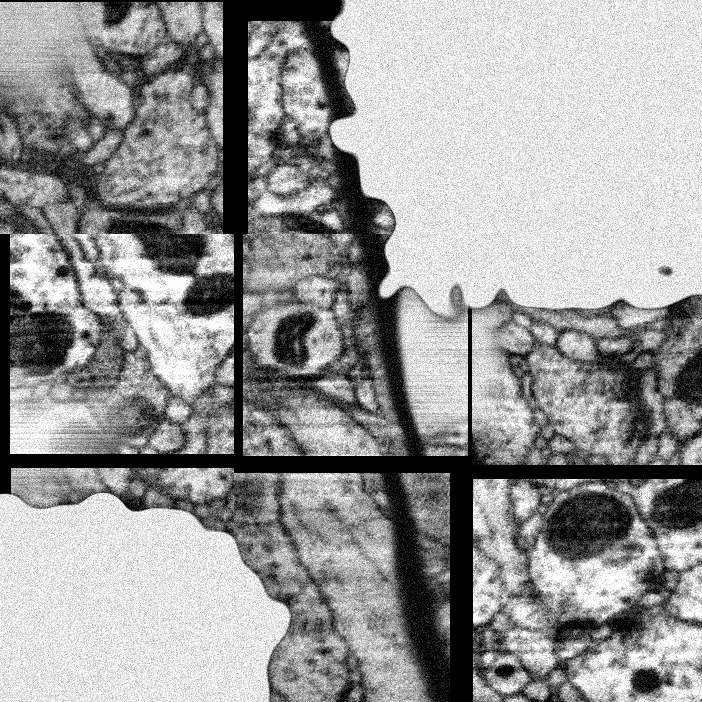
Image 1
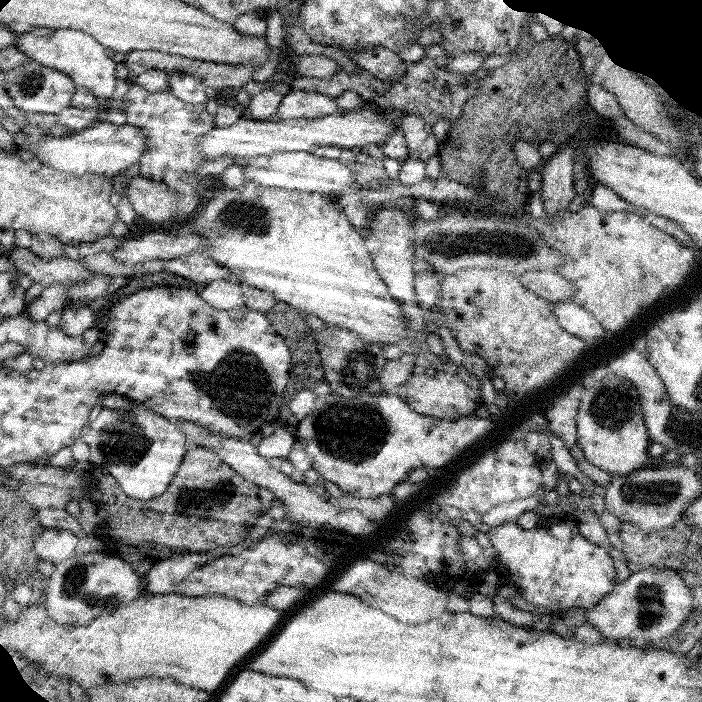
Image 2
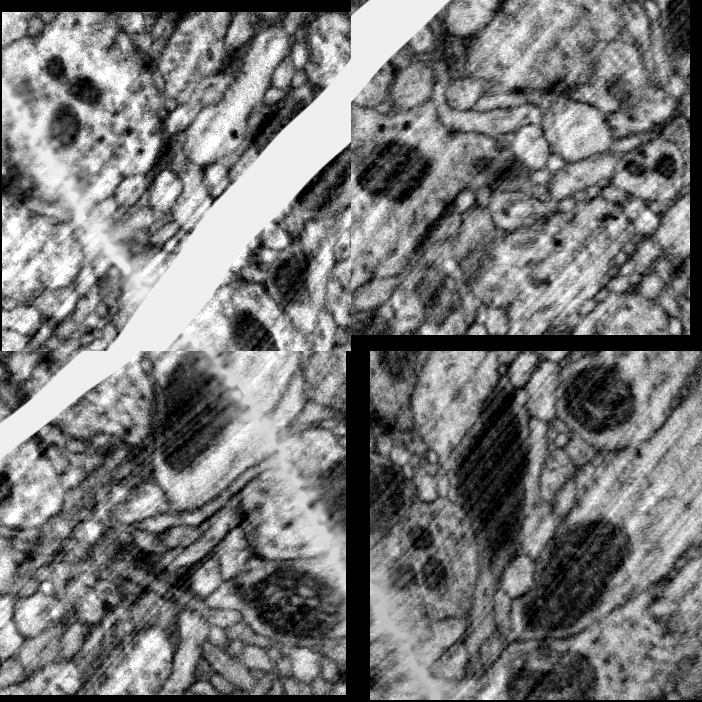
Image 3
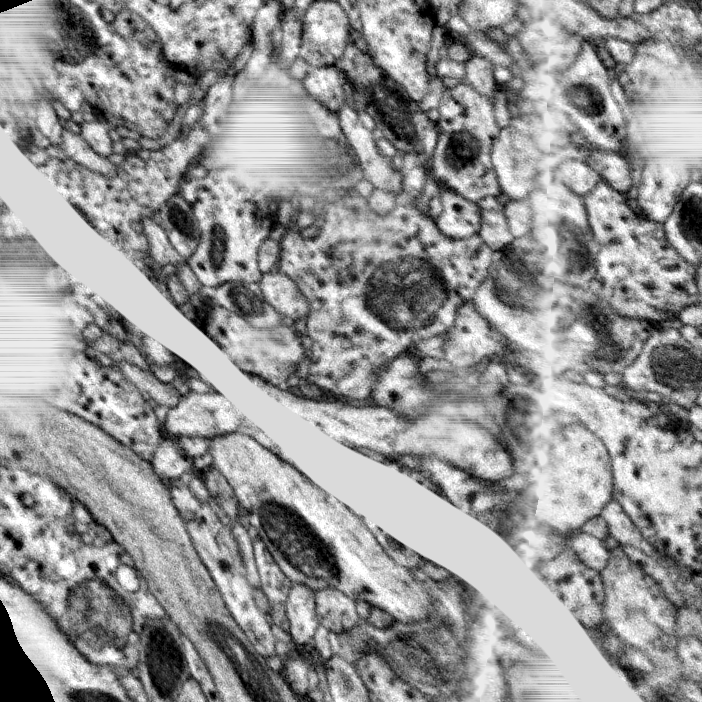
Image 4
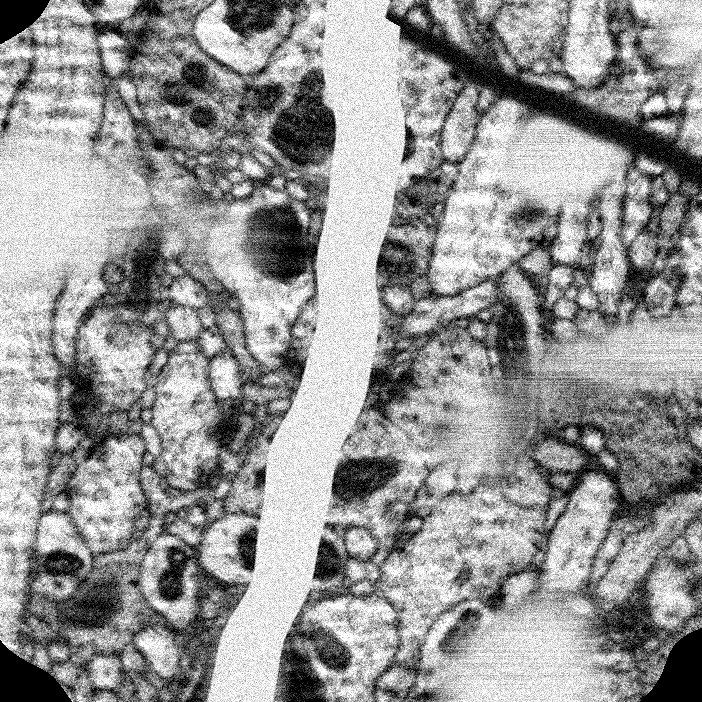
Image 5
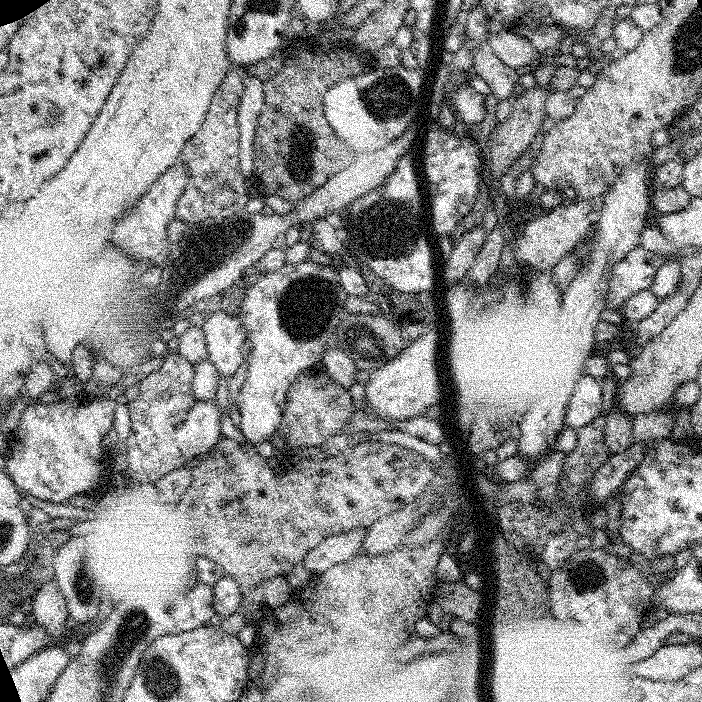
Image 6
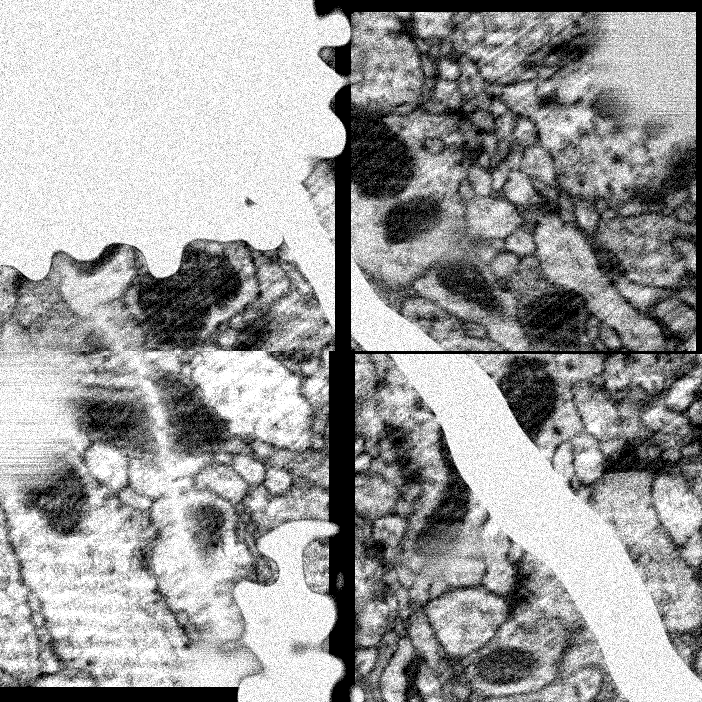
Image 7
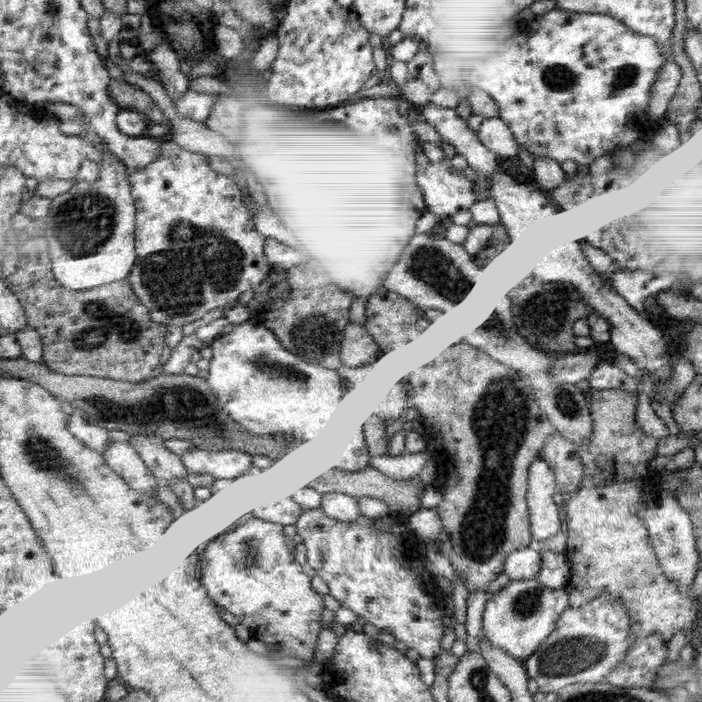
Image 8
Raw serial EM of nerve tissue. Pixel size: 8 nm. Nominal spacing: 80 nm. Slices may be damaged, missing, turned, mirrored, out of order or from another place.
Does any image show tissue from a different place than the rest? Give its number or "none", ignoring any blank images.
4

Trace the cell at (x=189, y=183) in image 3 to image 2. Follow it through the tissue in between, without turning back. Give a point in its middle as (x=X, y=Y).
(x=306, y=170)

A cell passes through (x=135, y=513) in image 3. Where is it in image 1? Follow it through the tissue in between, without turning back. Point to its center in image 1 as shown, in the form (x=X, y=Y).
(x=65, y=216)

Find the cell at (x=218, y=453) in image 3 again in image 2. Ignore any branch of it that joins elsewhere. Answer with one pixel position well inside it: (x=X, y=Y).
(x=303, y=247)

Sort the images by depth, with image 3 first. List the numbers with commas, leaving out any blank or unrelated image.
3, 7, 8, 1, 5, 2, 6

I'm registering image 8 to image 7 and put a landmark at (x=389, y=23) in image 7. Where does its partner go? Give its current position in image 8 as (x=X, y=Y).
(x=331, y=15)

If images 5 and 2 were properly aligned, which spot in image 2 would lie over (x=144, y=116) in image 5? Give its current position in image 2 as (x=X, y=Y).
(x=220, y=552)

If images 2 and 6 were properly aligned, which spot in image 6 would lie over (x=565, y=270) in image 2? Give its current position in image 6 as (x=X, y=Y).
(x=379, y=566)

